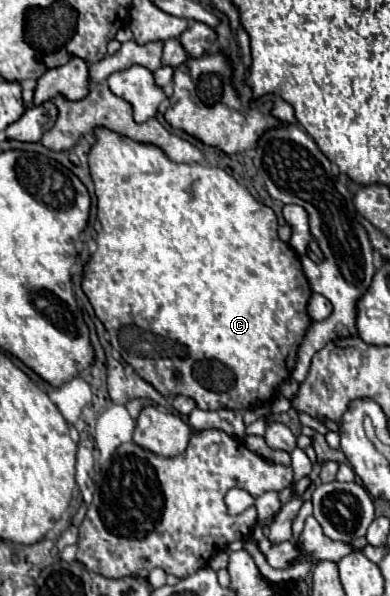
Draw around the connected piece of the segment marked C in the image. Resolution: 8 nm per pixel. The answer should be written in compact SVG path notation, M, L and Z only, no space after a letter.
M105 127L95 129L95 139L97 141L91 145L89 151L89 169L97 193L97 219L101 223L101 231L97 233L97 251L91 255L91 259L83 269L81 287L91 301L95 315L109 331L111 347L119 351L119 355L161 395L193 397L197 407L205 411L215 411L215 409L243 411L275 399L279 383L291 377L291 371L297 361L297 347L311 323L307 315L307 301L311 297L311 287L303 275L299 255L277 235L275 213L269 207L257 203L243 185L239 185L229 173L225 173L219 167L205 167L199 163L191 163L191 165L175 163L165 155L161 147L133 141Z

